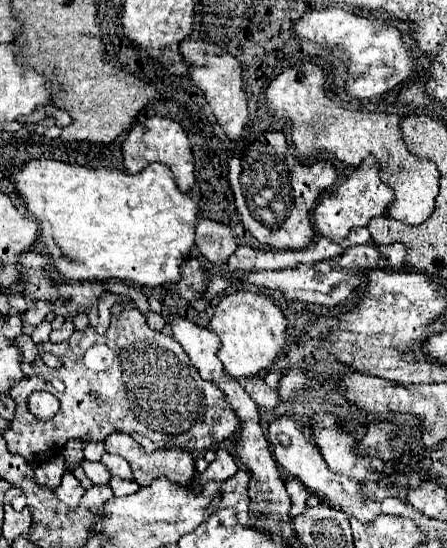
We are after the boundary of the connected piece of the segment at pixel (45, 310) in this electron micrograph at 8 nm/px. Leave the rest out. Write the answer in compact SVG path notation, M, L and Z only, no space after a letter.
M31 301L29 309L21 315L21 319L25 325L39 325L49 313L51 313L51 305L47 301Z

